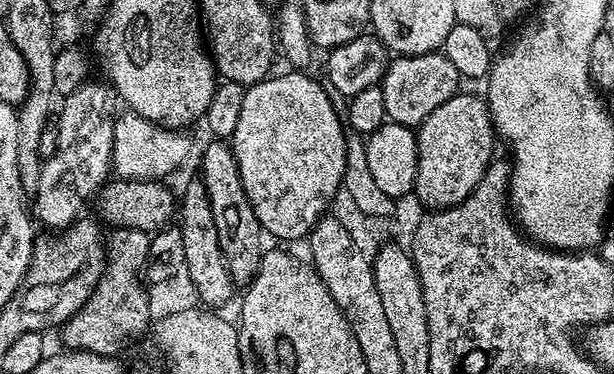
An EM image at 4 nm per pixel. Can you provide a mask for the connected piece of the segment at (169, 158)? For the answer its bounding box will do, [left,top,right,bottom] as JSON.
[111,112,191,180]

